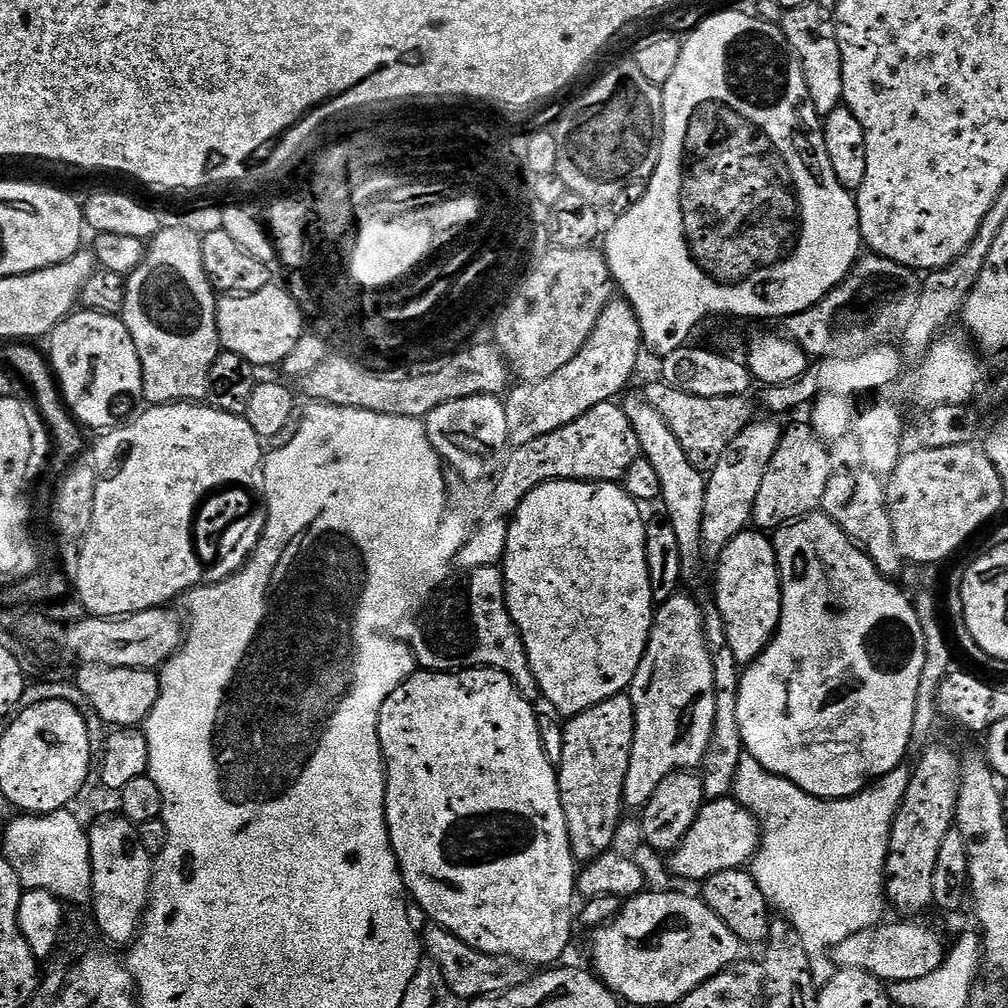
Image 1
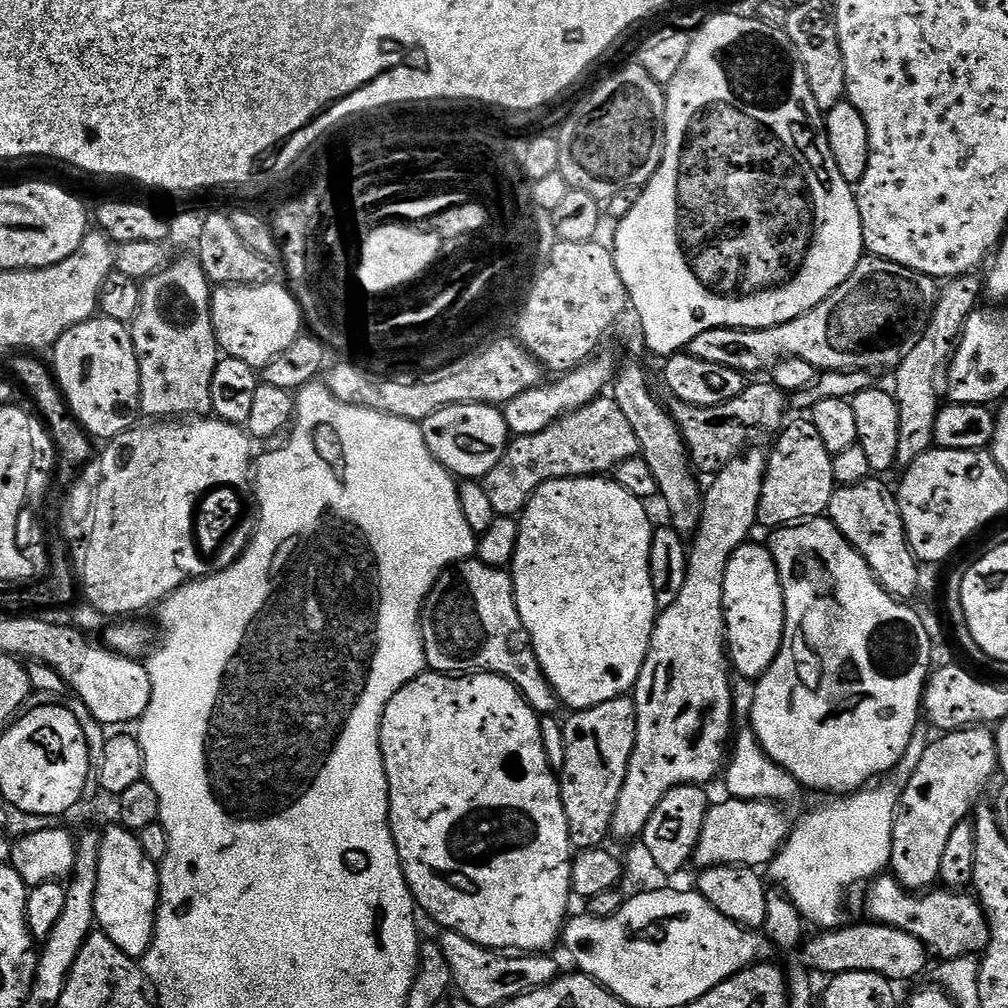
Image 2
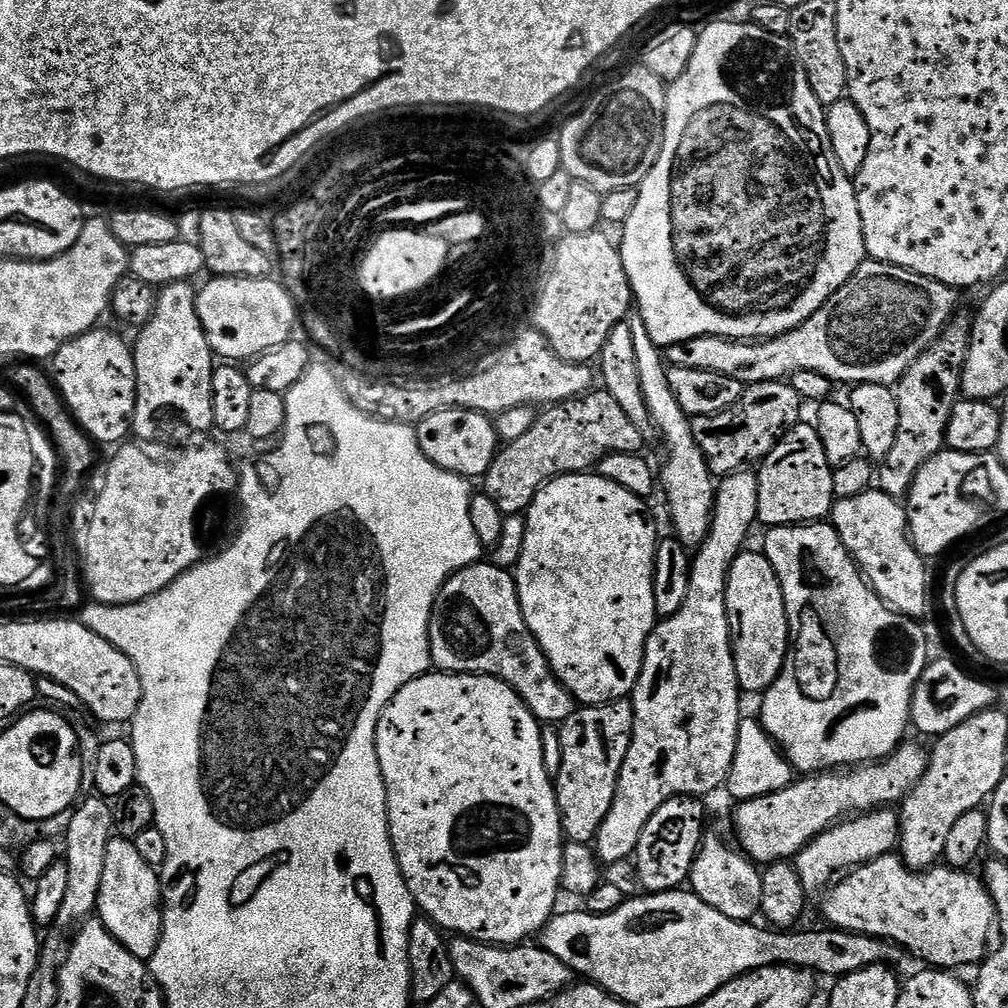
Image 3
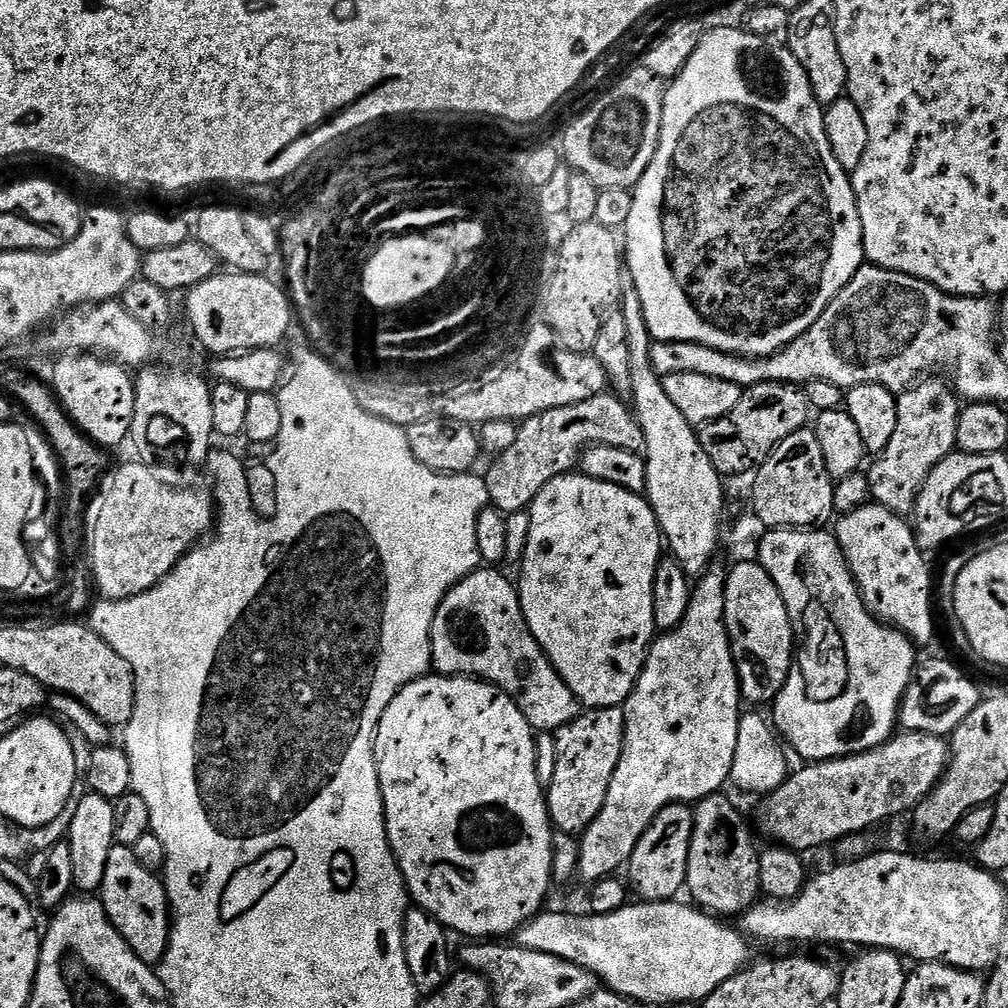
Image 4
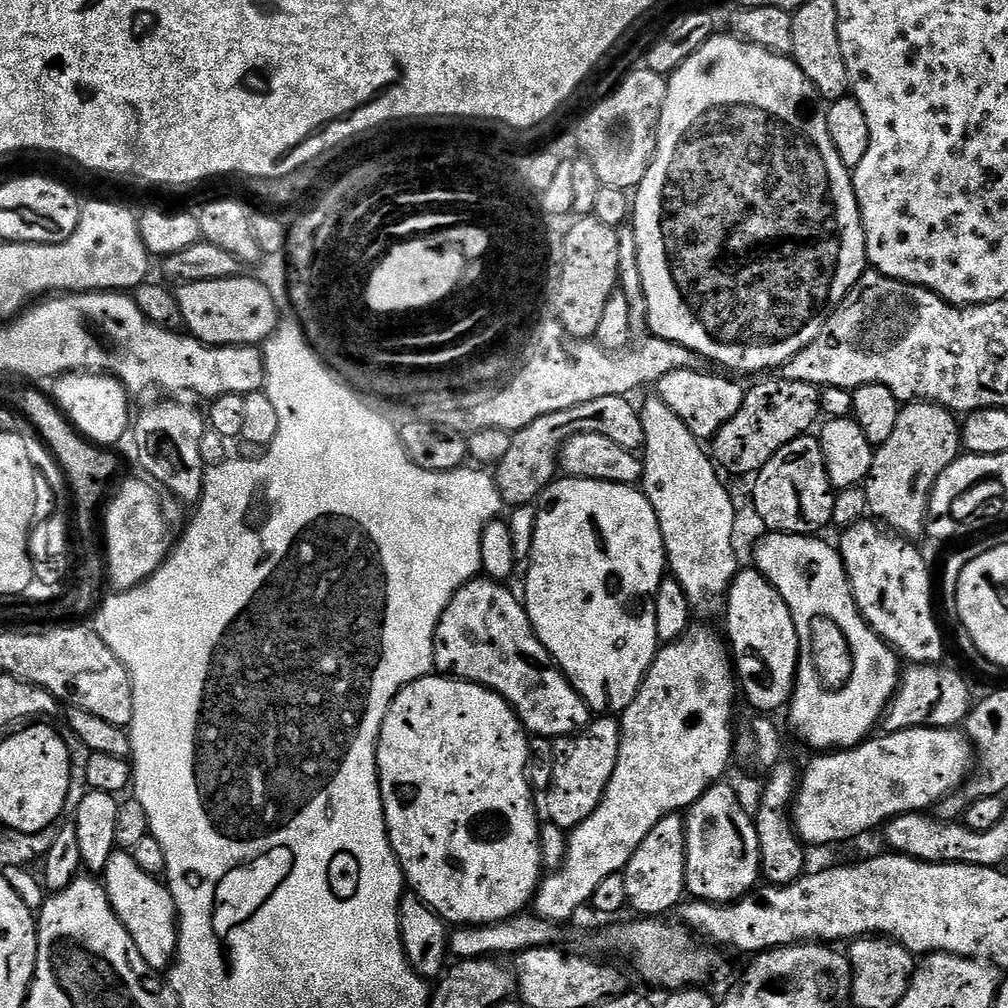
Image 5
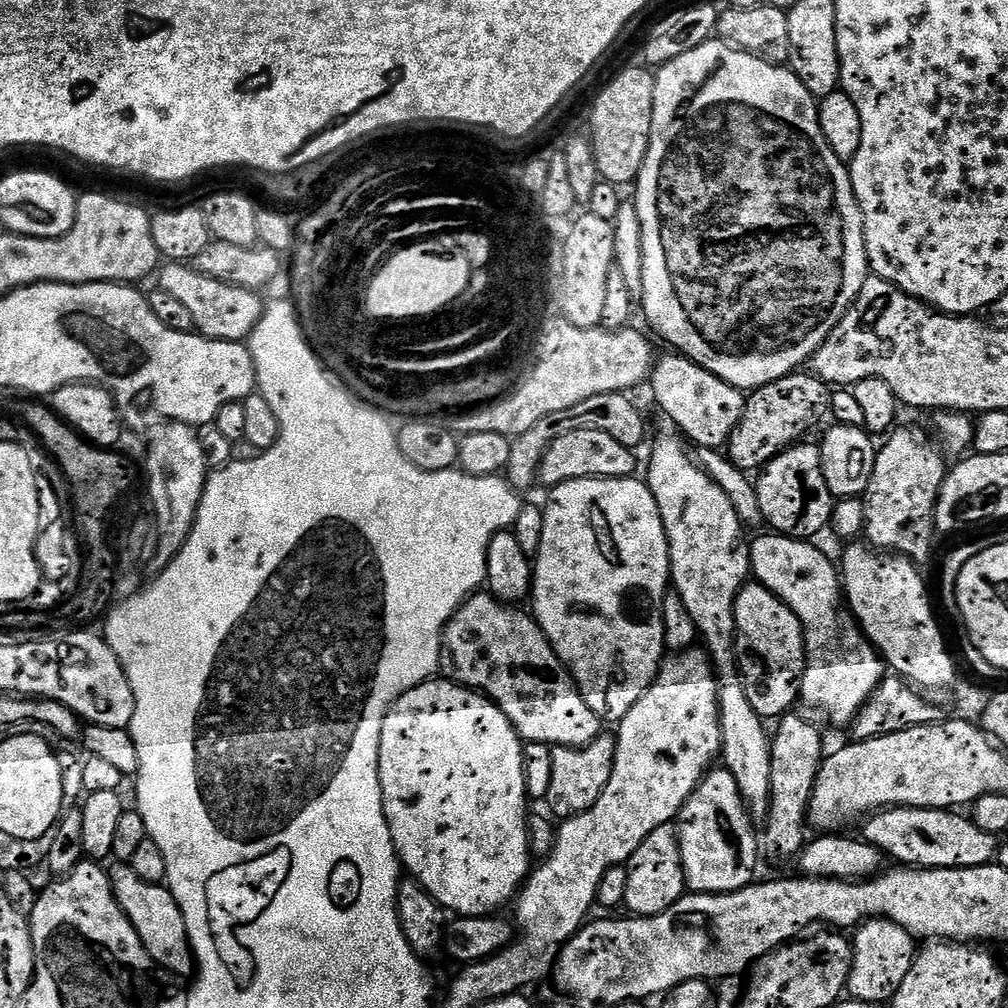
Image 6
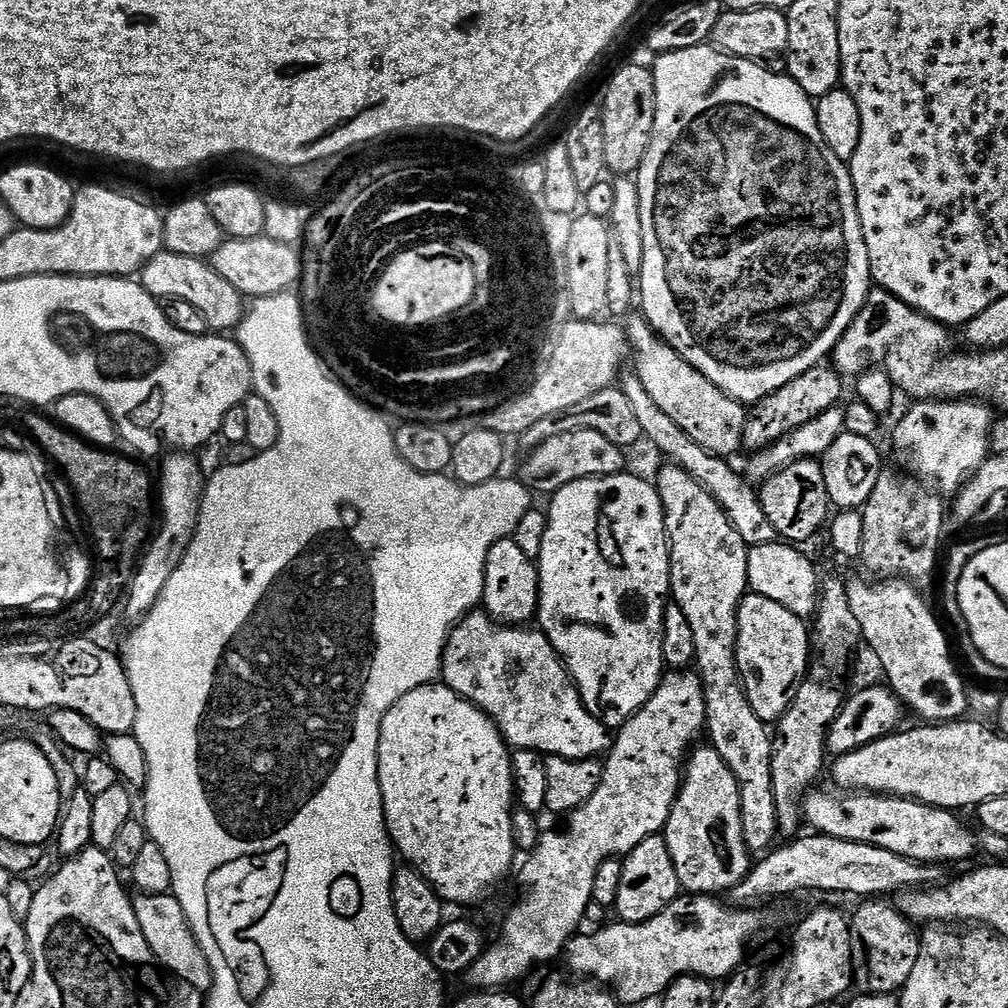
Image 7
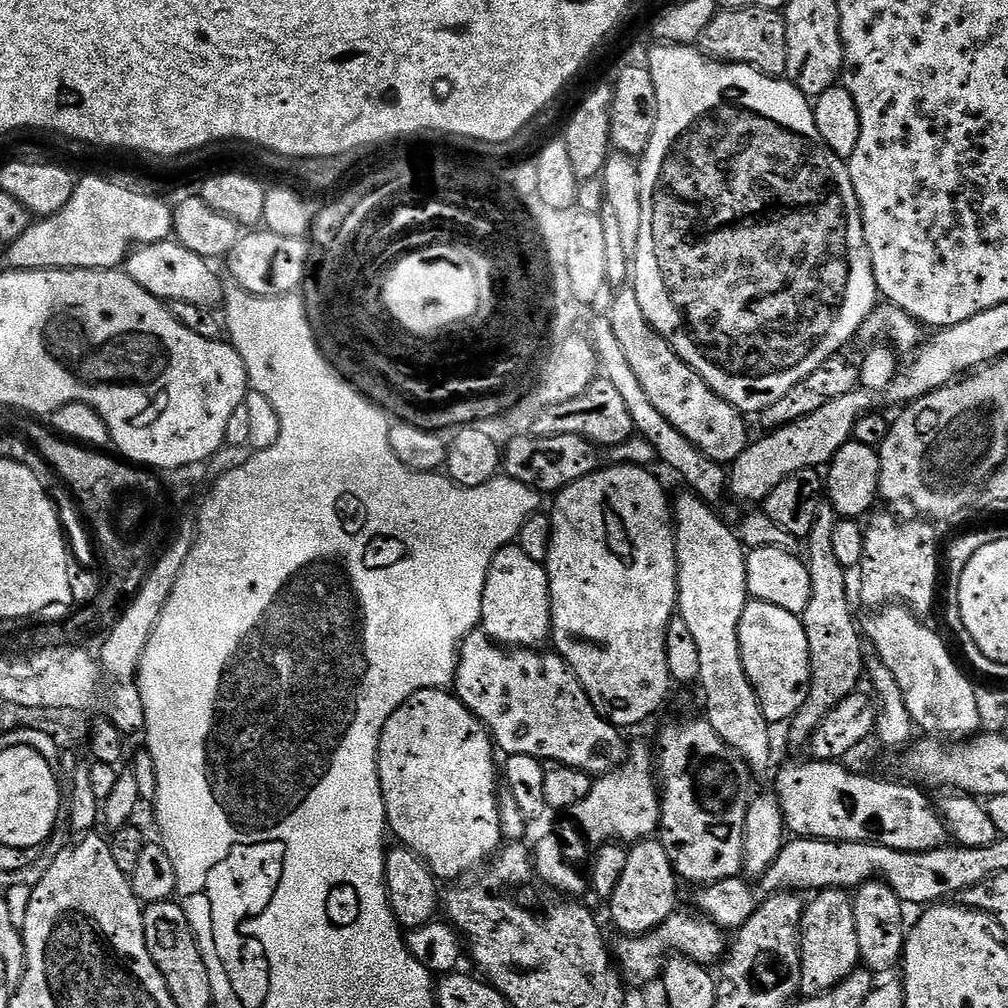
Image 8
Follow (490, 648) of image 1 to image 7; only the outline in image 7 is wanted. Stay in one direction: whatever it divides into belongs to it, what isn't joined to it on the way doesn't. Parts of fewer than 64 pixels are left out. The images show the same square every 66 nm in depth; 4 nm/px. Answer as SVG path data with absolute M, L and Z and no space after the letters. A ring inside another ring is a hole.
M483 610L469 612L448 636L442 680L492 717L509 749L525 748L567 760L600 758L611 749L613 733L586 710L563 660L535 627L498 626Z

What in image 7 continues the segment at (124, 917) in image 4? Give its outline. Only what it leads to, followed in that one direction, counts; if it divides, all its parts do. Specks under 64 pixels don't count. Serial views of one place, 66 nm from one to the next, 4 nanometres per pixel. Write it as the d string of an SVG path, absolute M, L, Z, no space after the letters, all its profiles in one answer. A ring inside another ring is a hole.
M154 894L153 896L137 895L133 899L134 914L138 918L138 926L142 926L142 934L146 934L146 942L156 955L156 962L169 977L177 976L181 985L189 989L211 989L212 971L206 954L201 950L192 927L188 924L186 914L176 897L169 894Z

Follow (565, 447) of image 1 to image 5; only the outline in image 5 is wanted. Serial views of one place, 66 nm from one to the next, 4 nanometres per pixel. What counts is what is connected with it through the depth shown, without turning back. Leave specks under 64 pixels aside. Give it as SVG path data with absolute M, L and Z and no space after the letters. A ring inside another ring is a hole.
M626 396L594 398L594 402L582 402L558 414L542 414L542 418L534 418L530 426L514 433L510 450L506 450L502 462L494 468L494 479L505 505L517 508L533 503L557 479L564 443L578 434L606 434L606 438L618 442L618 446L626 446L626 450L639 453L646 442L646 430L642 430L639 407L632 402Z

